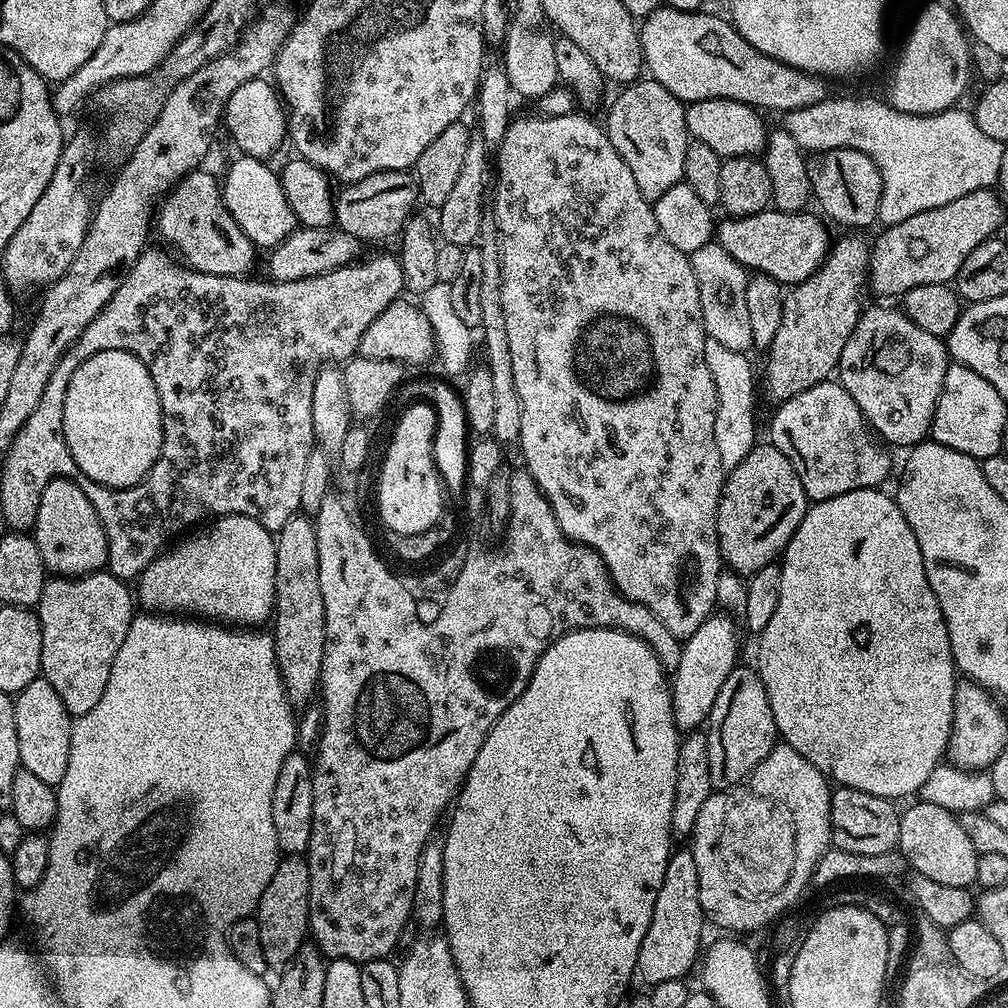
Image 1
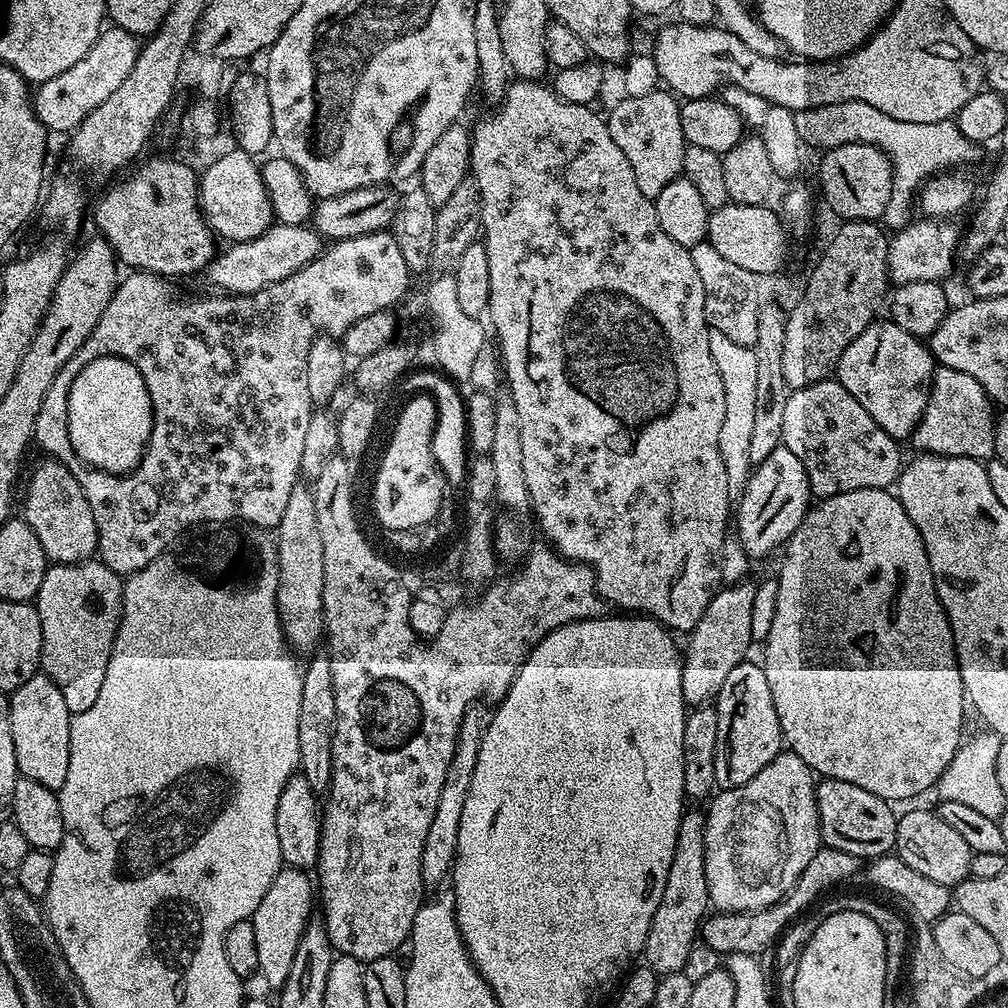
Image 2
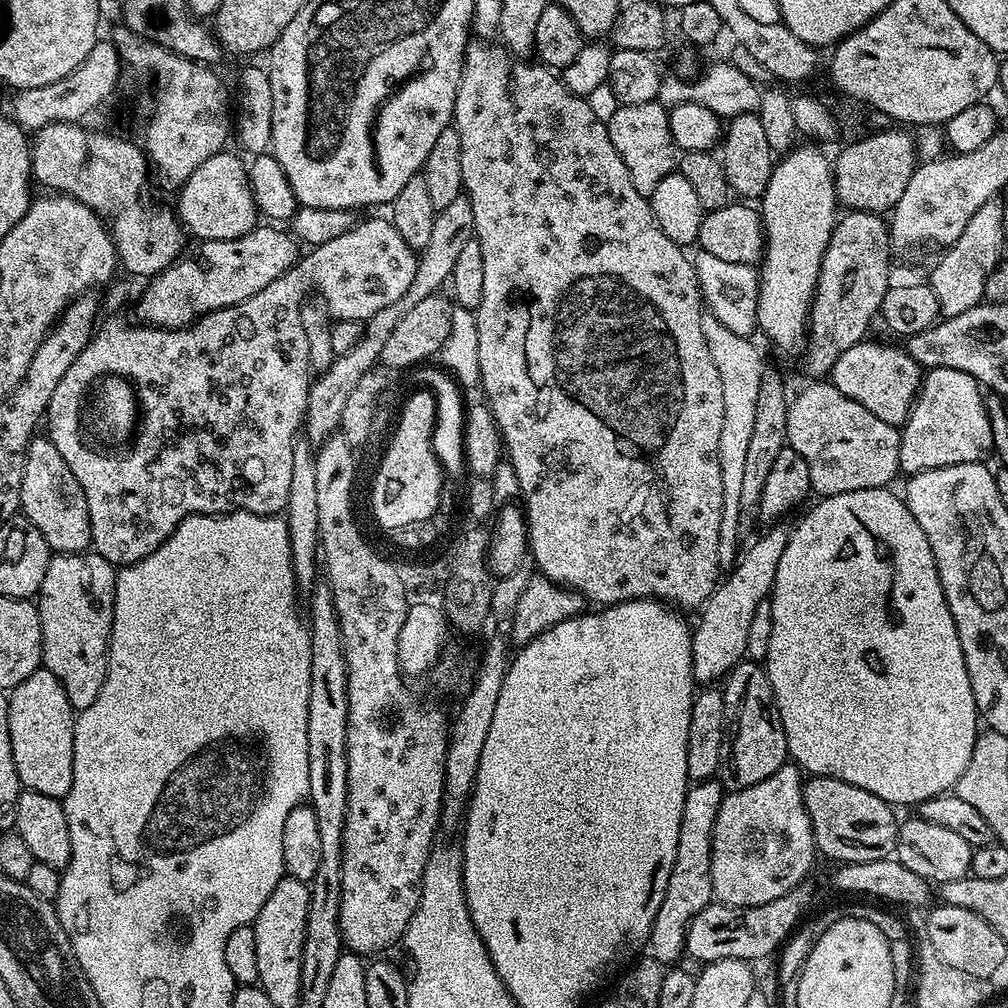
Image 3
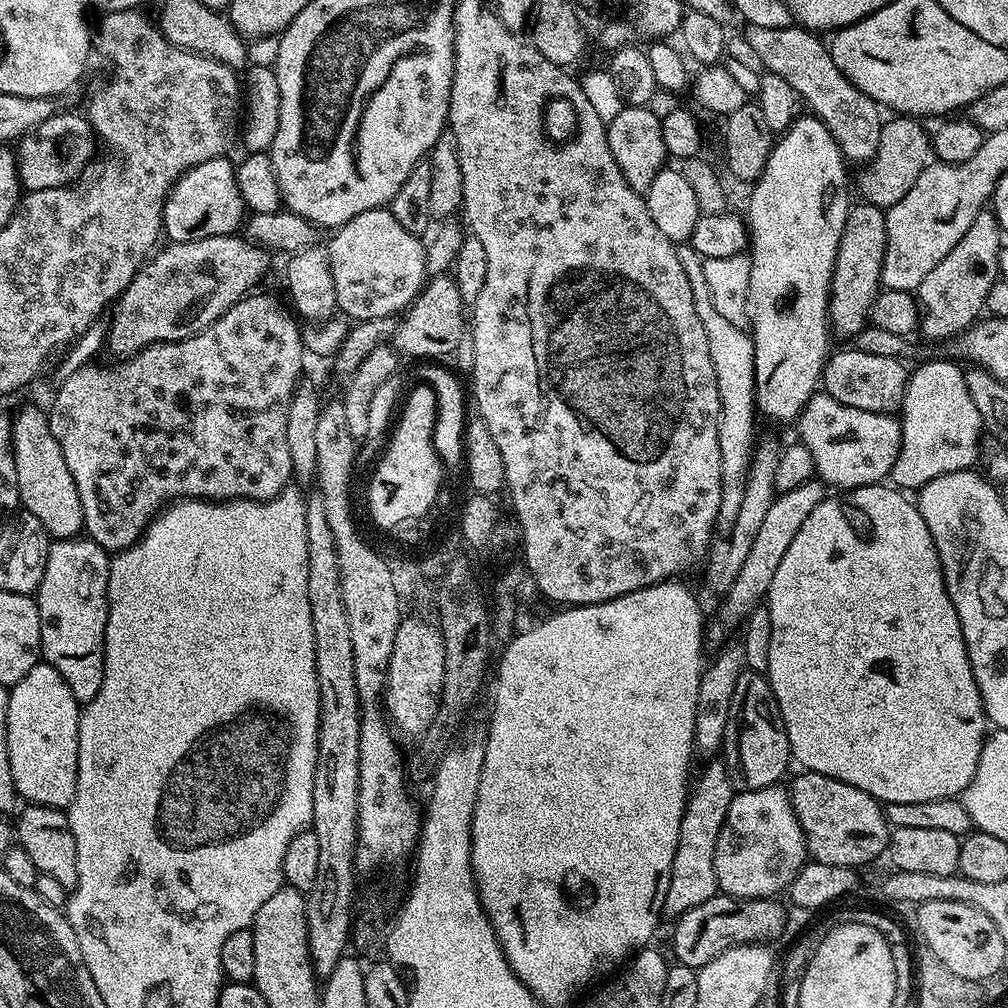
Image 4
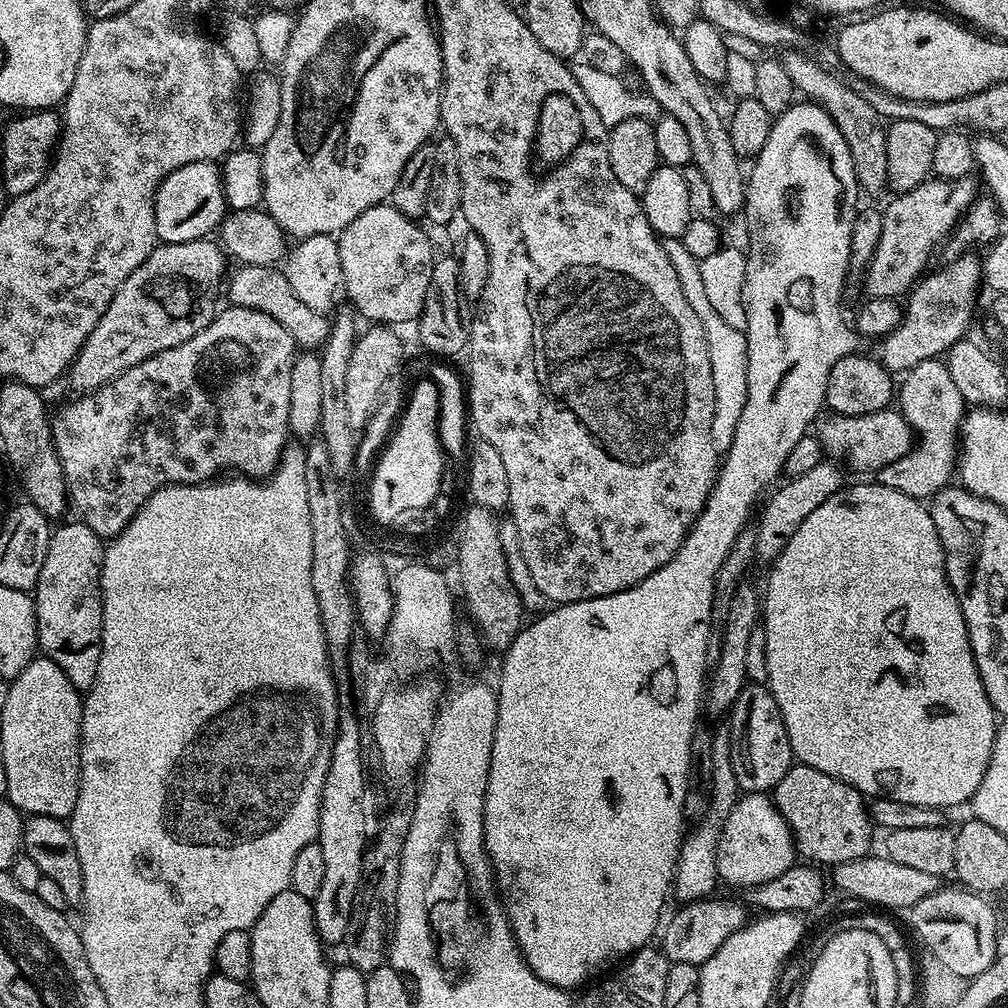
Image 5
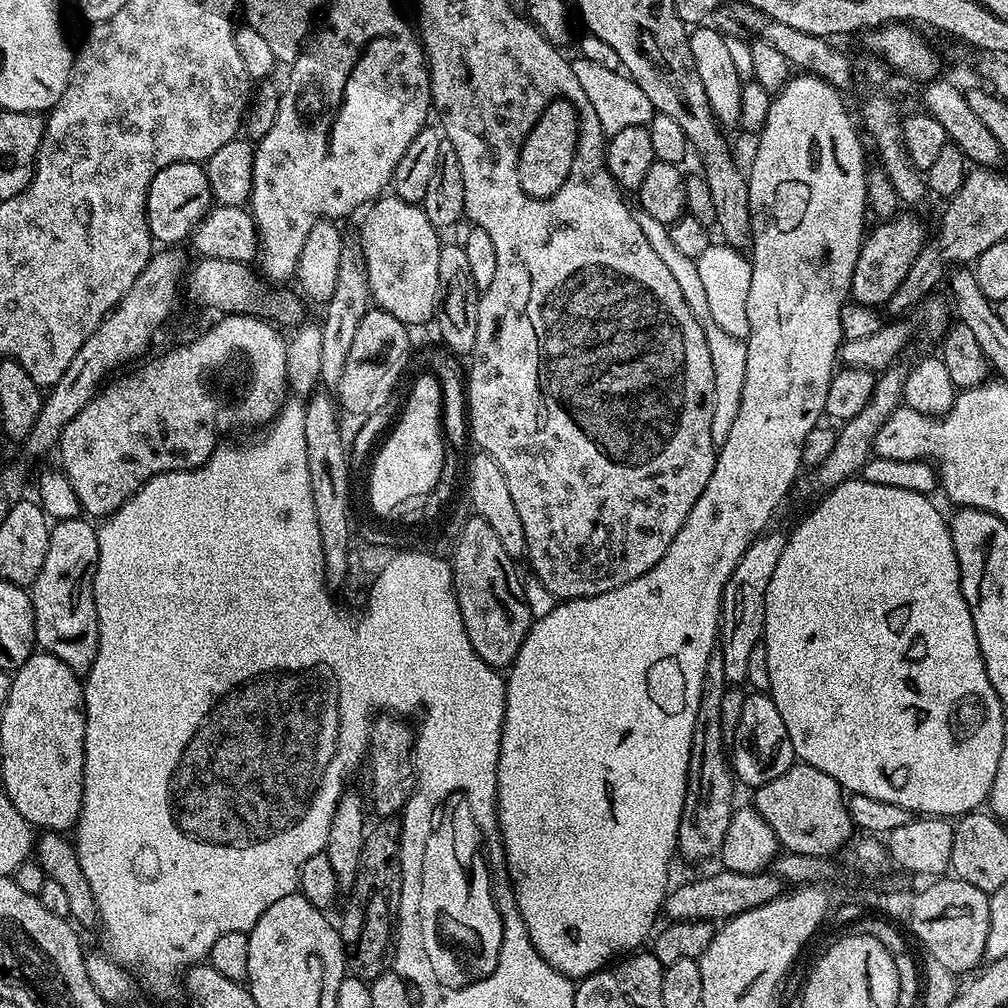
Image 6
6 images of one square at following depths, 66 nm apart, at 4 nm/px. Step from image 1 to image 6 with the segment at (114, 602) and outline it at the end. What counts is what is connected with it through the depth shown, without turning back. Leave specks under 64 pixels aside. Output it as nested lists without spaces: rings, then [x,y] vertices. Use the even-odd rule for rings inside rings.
[[[77,518],[57,520],[51,525],[46,562],[42,562],[38,578],[30,585],[37,645],[78,674],[89,672],[98,654],[98,614],[94,606],[98,538],[96,528],[87,522]]]

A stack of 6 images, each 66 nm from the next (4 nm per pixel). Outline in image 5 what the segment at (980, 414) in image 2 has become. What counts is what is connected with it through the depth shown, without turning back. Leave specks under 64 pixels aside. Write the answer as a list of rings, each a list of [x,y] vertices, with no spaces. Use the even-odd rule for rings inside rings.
[[[937,358],[918,362],[918,366],[909,368],[903,373],[898,384],[898,396],[916,404],[916,420],[914,416],[914,447],[898,462],[890,462],[890,466],[882,466],[874,474],[875,483],[890,486],[890,490],[898,490],[898,494],[906,494],[921,502],[931,501],[942,488],[949,487],[951,478],[958,468],[958,441],[960,425],[964,423],[966,405],[962,394],[958,394],[958,386],[954,386],[950,378],[950,370],[943,359]]]

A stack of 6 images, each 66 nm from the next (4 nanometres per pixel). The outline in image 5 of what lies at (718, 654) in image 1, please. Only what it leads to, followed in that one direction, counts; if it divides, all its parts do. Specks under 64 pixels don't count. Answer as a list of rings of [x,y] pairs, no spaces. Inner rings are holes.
[[[822,458],[818,462],[818,466],[806,470],[806,474],[798,474],[785,479],[763,501],[764,513],[760,516],[760,525],[756,524],[754,528],[757,536],[757,557],[765,556],[768,562],[775,561],[776,557],[782,554],[786,542],[790,542],[790,538],[794,538],[798,526],[802,526],[802,522],[806,522],[806,518],[810,514],[814,514],[814,510],[818,510],[818,506],[822,506],[822,502],[826,502],[826,498],[830,498],[845,487],[846,480],[844,480],[843,471],[845,472],[845,469],[835,459]]]

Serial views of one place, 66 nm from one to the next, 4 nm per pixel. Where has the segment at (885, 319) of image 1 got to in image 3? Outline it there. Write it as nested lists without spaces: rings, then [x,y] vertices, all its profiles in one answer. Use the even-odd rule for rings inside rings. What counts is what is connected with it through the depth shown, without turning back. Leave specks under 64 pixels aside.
[[[865,338],[859,344],[851,346],[836,362],[830,373],[830,383],[846,398],[866,406],[874,418],[882,418],[887,424],[903,425],[907,420],[916,394],[920,390],[922,369],[903,347],[895,348],[892,344],[879,344],[872,338]]]

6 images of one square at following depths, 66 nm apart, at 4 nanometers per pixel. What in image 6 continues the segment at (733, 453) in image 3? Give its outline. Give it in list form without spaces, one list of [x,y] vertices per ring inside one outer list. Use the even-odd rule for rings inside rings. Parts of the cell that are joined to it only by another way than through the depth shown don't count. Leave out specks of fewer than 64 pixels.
[[[635,209],[638,227],[646,234],[646,242],[658,253],[658,258],[666,262],[670,274],[678,282],[682,290],[682,298],[686,298],[686,306],[690,306],[690,314],[704,328],[706,346],[710,349],[710,366],[714,366],[714,422],[710,422],[710,434],[717,446],[726,442],[726,434],[730,434],[730,426],[734,426],[734,418],[738,418],[738,406],[742,406],[742,386],[746,382],[746,354],[748,346],[745,341],[734,338],[734,334],[726,334],[718,322],[714,322],[714,314],[710,314],[710,306],[706,303],[706,290],[702,290],[702,278],[698,275],[696,261],[686,258],[680,253],[674,242],[670,242],[669,225],[658,222],[658,218],[646,214],[646,210]]]

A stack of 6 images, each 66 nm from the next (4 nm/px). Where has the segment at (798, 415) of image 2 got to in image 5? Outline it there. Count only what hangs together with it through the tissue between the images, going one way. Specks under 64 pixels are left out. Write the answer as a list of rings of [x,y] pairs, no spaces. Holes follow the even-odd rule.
[[[889,406],[882,412],[861,416],[825,415],[819,421],[821,424],[820,432],[818,431],[823,451],[829,457],[843,462],[849,469],[857,468],[858,471],[868,474],[875,474],[882,466],[890,466],[890,462],[898,462],[898,458],[905,456],[914,447],[914,428],[909,417],[907,420],[902,413],[895,412],[894,409],[895,407]]]

